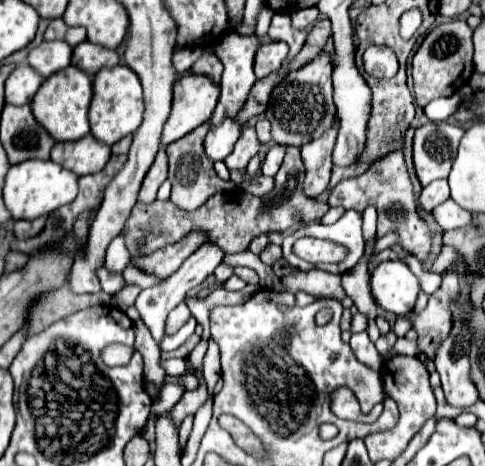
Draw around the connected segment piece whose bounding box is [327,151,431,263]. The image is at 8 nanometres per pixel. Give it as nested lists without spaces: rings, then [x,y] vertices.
[[[401,151],[389,153],[387,157],[375,161],[365,173],[337,183],[329,191],[327,203],[329,203],[329,207],[341,205],[345,209],[365,209],[365,207],[373,205],[379,213],[377,237],[383,237],[391,231],[397,231],[397,235],[399,235],[397,243],[409,255],[419,259],[421,263],[427,261],[427,257],[431,253],[431,229],[421,219],[421,215],[417,213],[417,199],[413,195],[413,183],[409,179],[409,171],[407,171],[407,165],[405,165],[405,159],[403,159]]]

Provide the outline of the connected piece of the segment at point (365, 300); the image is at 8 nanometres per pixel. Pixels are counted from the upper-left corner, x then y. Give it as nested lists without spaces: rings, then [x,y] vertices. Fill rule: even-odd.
[[[373,241],[365,243],[365,257],[357,263],[357,267],[353,267],[349,273],[345,273],[341,279],[341,285],[343,285],[343,291],[353,299],[355,307],[365,313],[369,317],[369,327],[367,327],[367,333],[371,337],[371,341],[375,343],[379,339],[379,329],[375,325],[375,301],[371,297],[371,287],[369,287],[369,256],[372,254],[375,244]]]

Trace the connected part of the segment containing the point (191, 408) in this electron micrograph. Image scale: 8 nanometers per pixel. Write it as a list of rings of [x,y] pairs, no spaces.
[[[201,383],[195,391],[187,391],[187,393],[181,397],[181,401],[171,409],[173,419],[175,419],[177,423],[181,423],[181,421],[185,419],[185,415],[195,413],[195,411],[205,403],[205,399],[207,399],[207,387],[205,387],[205,383]]]

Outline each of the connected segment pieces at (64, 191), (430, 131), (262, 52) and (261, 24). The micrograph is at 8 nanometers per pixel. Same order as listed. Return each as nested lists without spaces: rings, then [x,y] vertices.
[[[23,161],[9,169],[3,187],[3,199],[13,219],[37,219],[71,203],[77,197],[79,177],[55,161]]]
[[[427,123],[417,129],[413,139],[413,161],[423,187],[449,175],[461,135],[463,127],[453,123]]]
[[[273,41],[273,43],[265,43],[259,47],[257,57],[255,57],[255,75],[257,79],[267,77],[269,73],[277,71],[281,67],[281,63],[287,59],[289,55],[289,45],[283,41]]]
[[[261,9],[255,21],[255,35],[265,35],[269,25],[271,25],[271,17],[273,17],[273,9]]]

